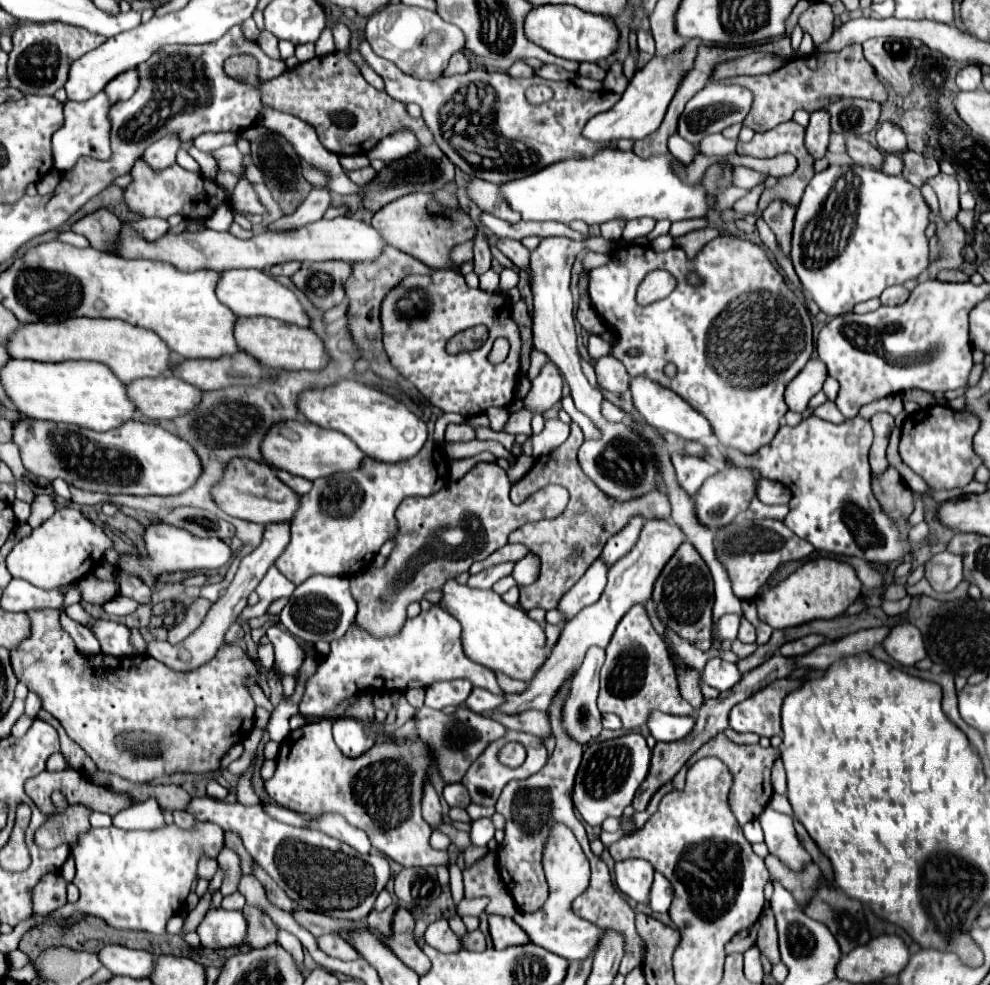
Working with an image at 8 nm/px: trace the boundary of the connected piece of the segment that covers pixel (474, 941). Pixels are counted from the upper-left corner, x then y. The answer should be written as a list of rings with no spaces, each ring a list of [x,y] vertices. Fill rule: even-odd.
[[[476,929],[472,933],[466,933],[464,935],[464,945],[466,945],[466,949],[472,949],[472,951],[484,951],[486,949],[486,941],[484,941],[482,931]]]

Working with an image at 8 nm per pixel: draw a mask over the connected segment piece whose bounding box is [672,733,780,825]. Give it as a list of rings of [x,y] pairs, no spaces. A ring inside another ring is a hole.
[[[723,733],[718,734],[712,738],[708,743],[704,743],[696,755],[692,755],[692,759],[686,761],[686,765],[678,771],[678,775],[672,779],[674,787],[676,789],[682,789],[684,787],[684,777],[686,777],[686,771],[692,763],[696,763],[698,759],[702,757],[708,757],[708,755],[714,755],[714,757],[720,757],[720,761],[724,761],[724,765],[732,771],[733,785],[730,789],[728,796],[728,803],[734,813],[734,817],[738,819],[740,825],[746,825],[748,821],[754,821],[768,805],[770,797],[774,795],[772,791],[772,783],[770,783],[770,769],[774,765],[774,761],[780,757],[780,751],[774,749],[774,747],[760,747],[760,745],[736,745],[732,743]]]

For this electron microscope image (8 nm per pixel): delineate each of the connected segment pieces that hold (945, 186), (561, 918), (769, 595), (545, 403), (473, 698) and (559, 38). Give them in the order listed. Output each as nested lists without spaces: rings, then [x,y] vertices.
[[[938,173],[936,177],[928,179],[928,185],[936,191],[938,201],[940,201],[940,217],[944,225],[956,219],[960,205],[958,205],[958,181],[952,175]]]
[[[556,825],[552,829],[552,837],[548,839],[548,851],[544,851],[544,873],[550,892],[548,901],[544,903],[540,911],[532,915],[516,913],[514,921],[528,933],[532,943],[546,947],[550,953],[556,953],[568,961],[574,961],[574,959],[584,961],[592,953],[596,953],[606,929],[578,917],[572,911],[572,901],[588,887],[590,865],[580,843],[576,843],[576,837],[564,825]]]
[[[818,559],[818,563],[808,561],[790,577],[764,591],[756,599],[758,617],[772,629],[788,629],[792,625],[802,625],[812,619],[832,619],[836,615],[842,615],[848,605],[858,599],[860,587],[862,583],[848,563],[840,563],[834,559]]]
[[[546,363],[542,373],[532,381],[530,393],[522,399],[534,415],[546,415],[562,399],[562,375],[554,363]]]
[[[474,687],[470,697],[466,699],[466,705],[476,711],[476,713],[486,713],[498,705],[502,705],[506,701],[506,695],[500,693],[500,695],[494,695],[494,693],[488,693],[486,689],[480,689],[480,687]]]
[[[540,5],[532,9],[532,15],[528,15],[524,29],[528,31],[528,39],[534,39],[536,45],[544,47],[552,55],[572,59],[572,61],[590,61],[598,63],[600,59],[606,59],[618,51],[620,43],[620,31],[616,23],[610,17],[592,15],[586,11],[580,11],[572,5]]]

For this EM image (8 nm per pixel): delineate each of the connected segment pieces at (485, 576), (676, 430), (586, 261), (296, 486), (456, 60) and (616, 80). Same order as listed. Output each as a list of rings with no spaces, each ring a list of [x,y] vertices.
[[[500,563],[500,565],[494,565],[494,567],[488,567],[484,571],[480,571],[478,575],[470,575],[468,579],[468,587],[474,587],[474,589],[492,589],[492,585],[502,579],[502,577],[508,577],[512,573],[512,567],[514,563]]]
[[[632,379],[630,381],[630,393],[632,393],[632,399],[634,399],[636,409],[644,415],[644,419],[654,429],[674,433],[674,435],[678,435],[682,439],[688,439],[688,441],[704,441],[706,437],[714,435],[712,425],[708,423],[708,419],[702,413],[698,413],[696,409],[692,409],[674,391],[668,391],[666,387],[660,387],[658,383],[652,383],[650,379]]]
[[[588,251],[588,253],[584,255],[584,259],[582,259],[582,267],[584,267],[584,271],[590,271],[590,269],[594,269],[594,267],[604,265],[608,259],[610,259],[610,257],[608,257],[608,255],[604,255],[604,253]]]
[[[278,471],[278,477],[280,477],[282,483],[286,483],[288,487],[292,487],[298,495],[306,495],[312,489],[312,481],[304,479],[304,477],[298,477],[298,475],[292,475],[288,471]]]
[[[460,53],[460,55],[452,55],[444,75],[462,75],[462,73],[468,73],[468,71],[470,71],[470,63],[468,63],[466,55]]]
[[[614,63],[602,83],[604,83],[604,89],[610,89],[614,93],[622,93],[626,89],[626,85],[628,85],[628,79],[622,75],[622,65]]]

